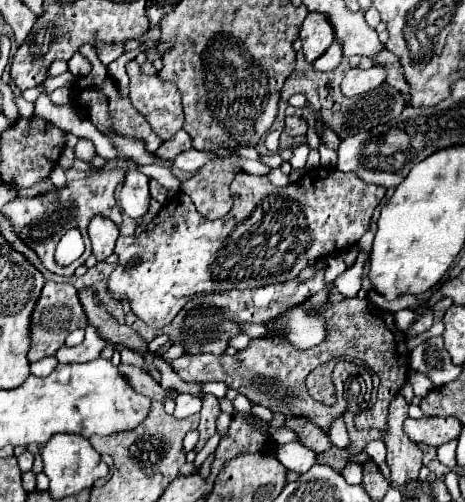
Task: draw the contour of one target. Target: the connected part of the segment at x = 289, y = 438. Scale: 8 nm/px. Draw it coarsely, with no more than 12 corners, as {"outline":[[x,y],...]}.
{"outline":[[286,426],[274,430],[272,436],[278,444],[298,442],[290,428]]}

